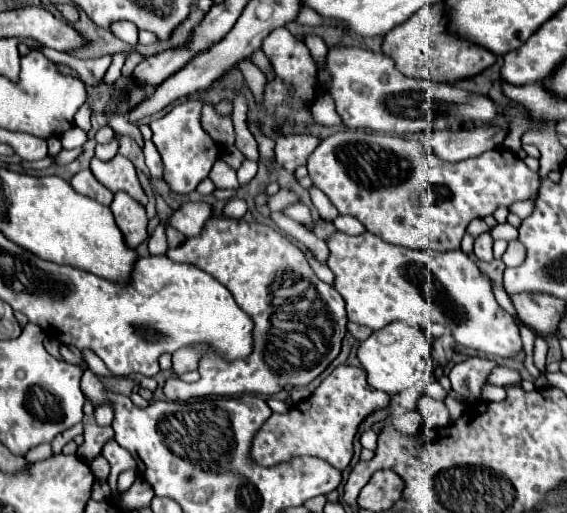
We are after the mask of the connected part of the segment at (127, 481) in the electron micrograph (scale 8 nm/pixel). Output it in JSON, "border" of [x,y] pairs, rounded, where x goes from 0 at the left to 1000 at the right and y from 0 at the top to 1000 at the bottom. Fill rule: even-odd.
{"border":[[[224,914],[224,918],[217,918],[217,922],[210,926],[210,938],[206,938],[210,957],[224,957],[224,953],[235,945],[238,934],[242,934],[242,918],[238,918],[238,914]]]}

